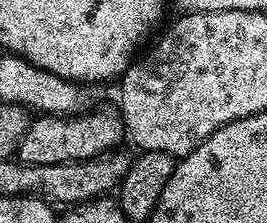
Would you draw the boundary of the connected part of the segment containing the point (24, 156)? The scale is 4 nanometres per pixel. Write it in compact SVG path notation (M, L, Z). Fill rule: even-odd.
M101 107L98 111L86 109L76 115L42 115L38 114L32 120L23 137L19 148L19 159L22 163L31 165L59 165L60 163L78 163L84 159L94 159L100 155L107 155L110 151L120 148L121 135L126 134L125 123L121 120L120 110Z

